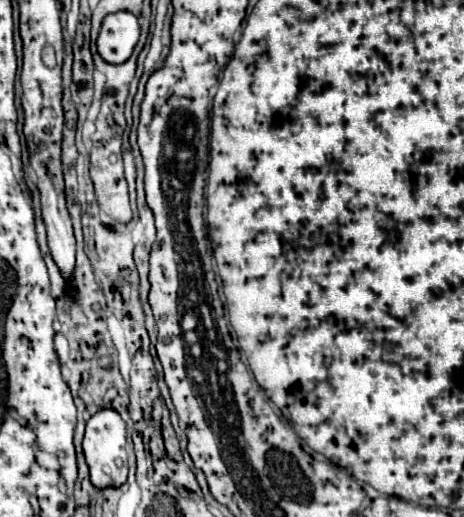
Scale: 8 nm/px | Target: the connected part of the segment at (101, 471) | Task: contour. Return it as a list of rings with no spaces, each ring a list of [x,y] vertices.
[[[100,409],[86,423],[86,433],[82,441],[82,451],[90,469],[90,481],[96,489],[120,487],[128,477],[128,459],[126,459],[126,423],[114,409]]]

